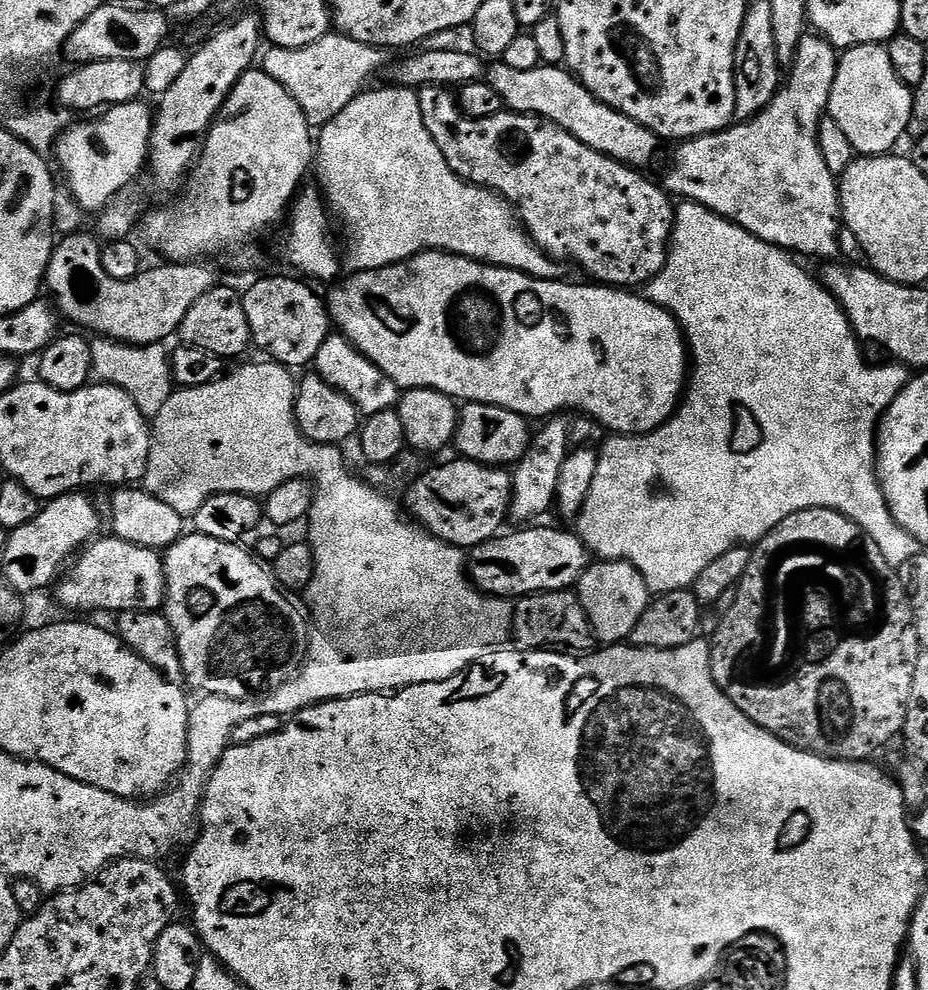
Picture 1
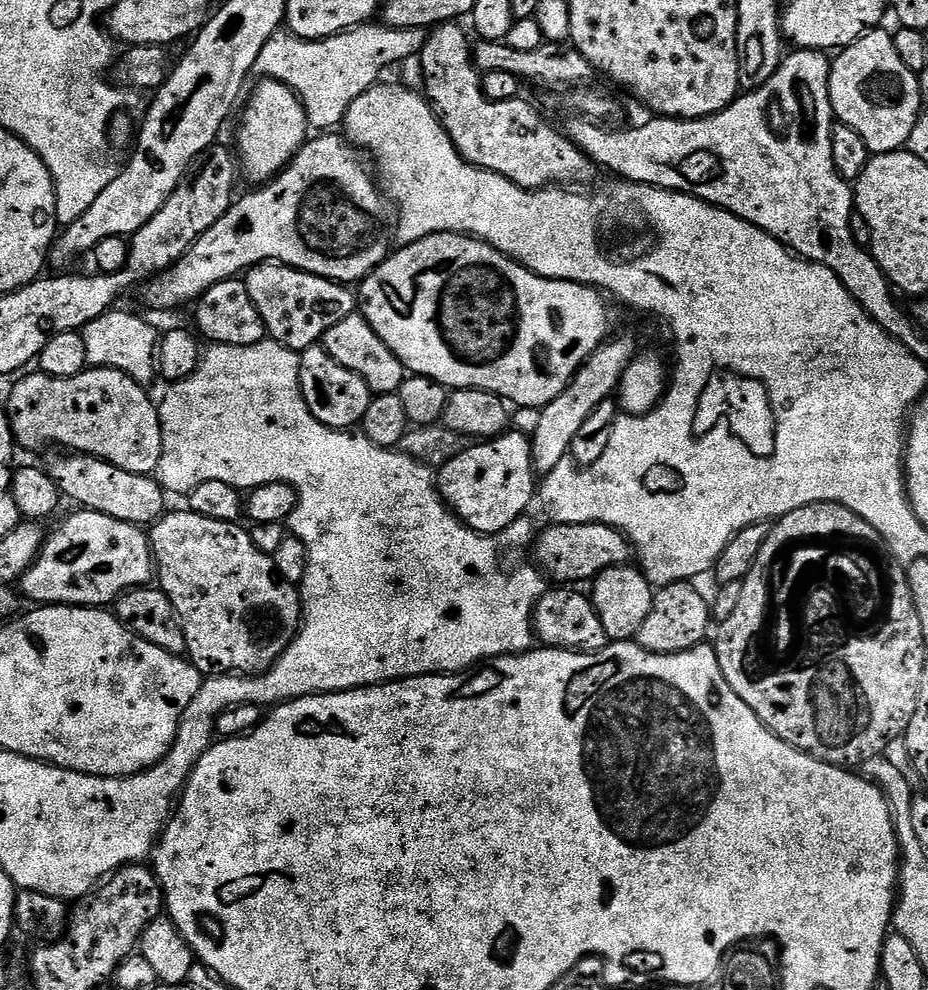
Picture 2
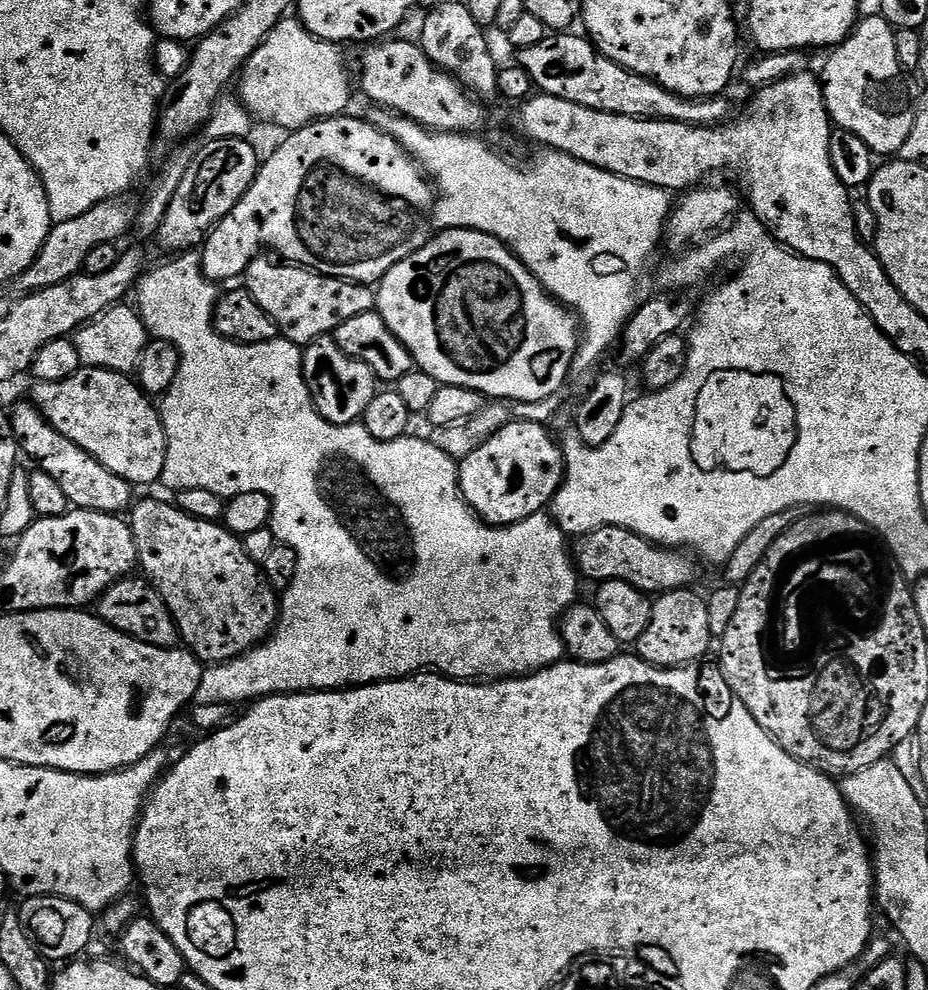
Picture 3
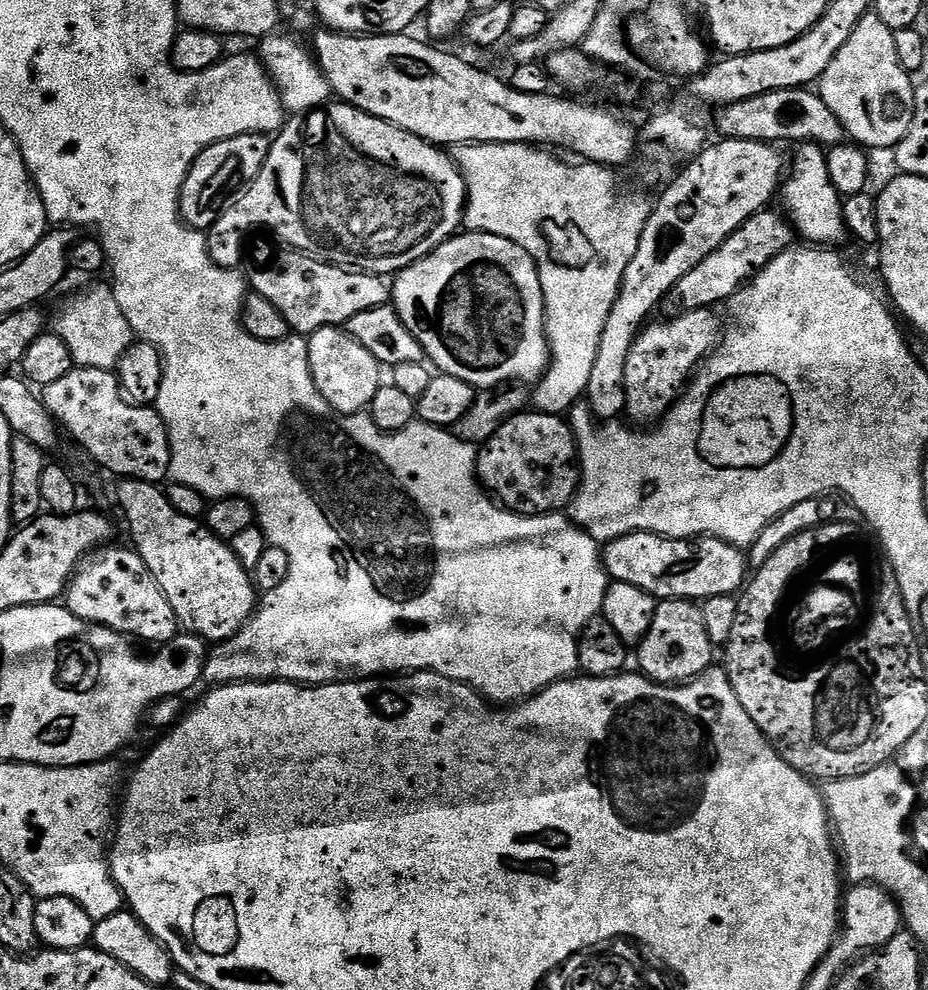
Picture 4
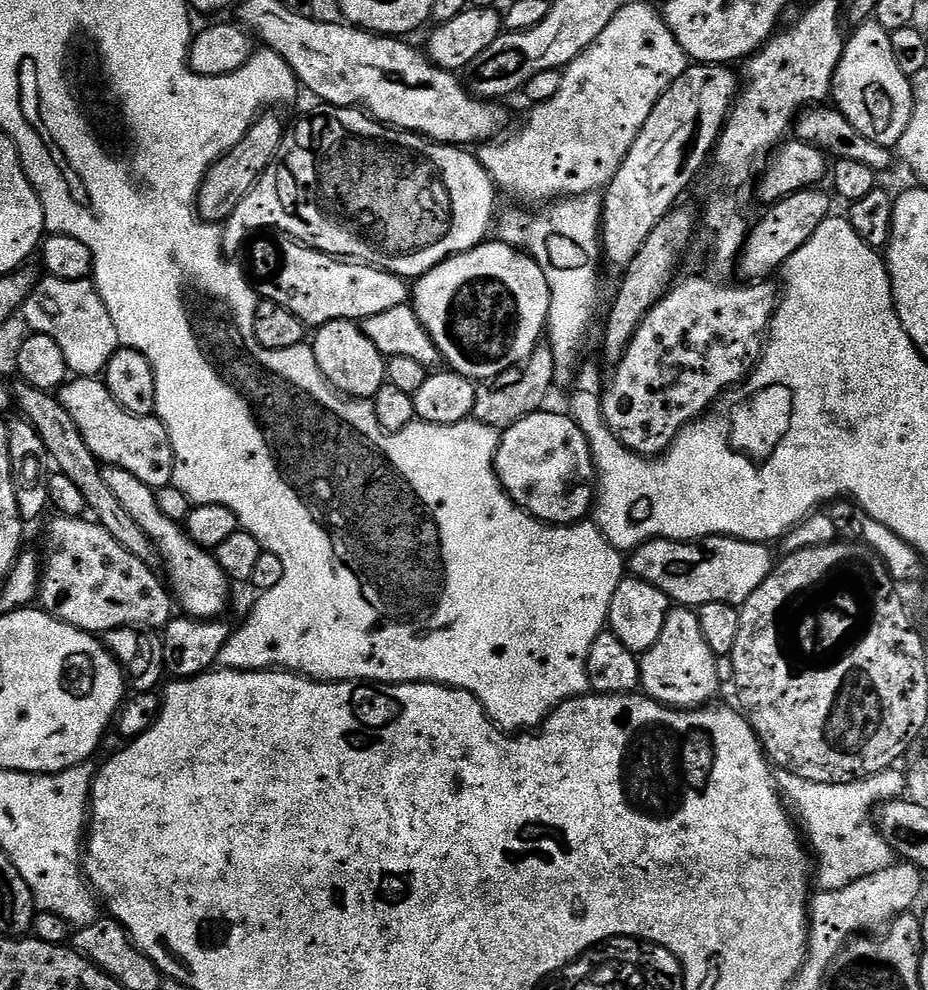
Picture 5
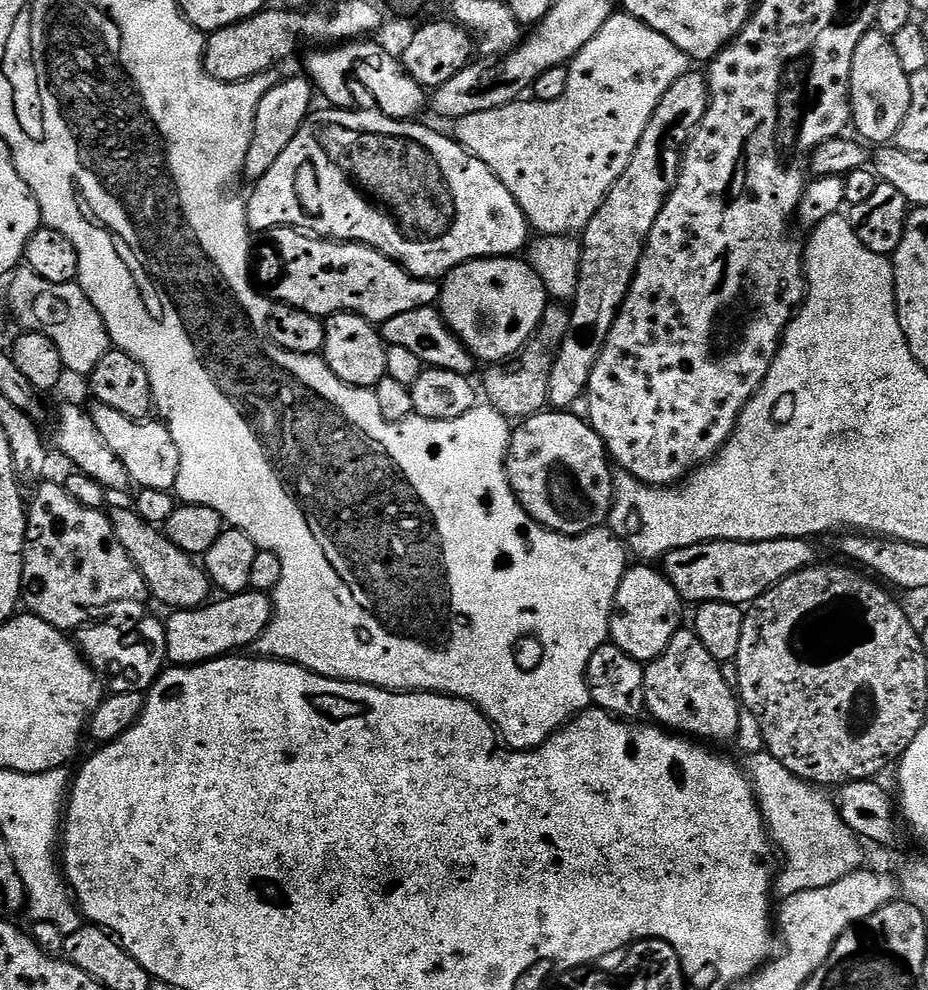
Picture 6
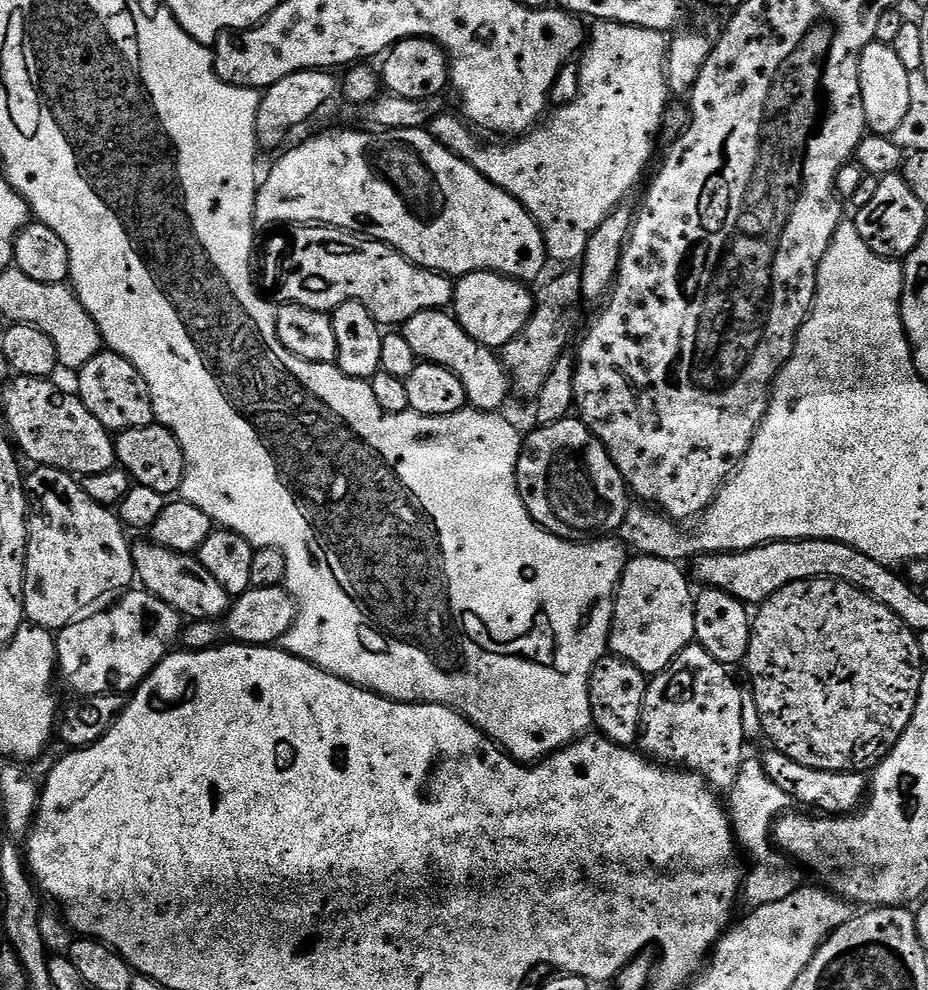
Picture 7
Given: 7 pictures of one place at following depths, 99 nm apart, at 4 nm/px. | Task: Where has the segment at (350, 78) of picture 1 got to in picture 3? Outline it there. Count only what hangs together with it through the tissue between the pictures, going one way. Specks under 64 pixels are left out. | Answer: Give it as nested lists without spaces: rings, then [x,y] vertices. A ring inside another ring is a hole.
[[[284,20],[277,23],[274,30],[263,40],[263,44],[241,68],[238,98],[255,121],[274,124],[284,128],[283,131],[293,132],[316,120],[343,115],[349,109],[347,106],[350,102],[350,90],[354,86],[353,83],[352,86],[350,84],[346,62],[341,54],[343,51],[337,45],[320,40],[303,28],[288,33],[287,24]]]

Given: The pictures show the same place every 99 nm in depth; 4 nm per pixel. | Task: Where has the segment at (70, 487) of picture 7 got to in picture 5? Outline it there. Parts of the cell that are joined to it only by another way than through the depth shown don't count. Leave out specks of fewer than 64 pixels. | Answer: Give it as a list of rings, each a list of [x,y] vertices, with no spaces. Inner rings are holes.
[[[59,514],[53,517],[48,524],[48,557],[45,555],[42,560],[38,593],[38,604],[43,611],[49,612],[55,620],[93,634],[107,634],[116,628],[133,626],[141,630],[163,630],[168,627],[174,619],[174,597],[168,584],[152,573],[155,572],[153,565],[134,558],[130,550],[122,550],[122,546],[118,546],[113,536],[106,534],[95,519]]]

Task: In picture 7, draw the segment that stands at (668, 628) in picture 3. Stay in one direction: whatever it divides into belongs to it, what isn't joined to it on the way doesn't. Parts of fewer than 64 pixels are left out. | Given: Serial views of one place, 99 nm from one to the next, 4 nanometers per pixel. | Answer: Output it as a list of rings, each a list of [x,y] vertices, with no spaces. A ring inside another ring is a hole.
[[[691,643],[666,666],[666,670],[655,673],[649,679],[646,698],[642,706],[638,748],[643,755],[668,766],[694,772],[708,781],[713,789],[731,790],[738,778],[740,763],[745,760],[744,752],[744,696],[732,681],[727,667],[719,664],[698,643]]]

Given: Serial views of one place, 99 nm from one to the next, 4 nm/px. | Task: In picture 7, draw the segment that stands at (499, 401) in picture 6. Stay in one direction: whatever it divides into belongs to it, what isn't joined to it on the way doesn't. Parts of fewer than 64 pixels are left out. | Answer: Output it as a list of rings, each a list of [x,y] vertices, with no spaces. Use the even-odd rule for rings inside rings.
[[[579,271],[560,272],[553,280],[547,280],[539,285],[540,293],[535,293],[532,317],[526,322],[524,329],[514,338],[510,338],[510,342],[506,342],[506,346],[498,352],[504,369],[508,371],[510,388],[515,395],[517,392],[520,396],[536,398],[546,385],[555,363],[560,356],[565,355],[567,348],[564,347],[567,346],[568,339],[577,335],[576,323],[580,320],[580,304],[585,303]]]

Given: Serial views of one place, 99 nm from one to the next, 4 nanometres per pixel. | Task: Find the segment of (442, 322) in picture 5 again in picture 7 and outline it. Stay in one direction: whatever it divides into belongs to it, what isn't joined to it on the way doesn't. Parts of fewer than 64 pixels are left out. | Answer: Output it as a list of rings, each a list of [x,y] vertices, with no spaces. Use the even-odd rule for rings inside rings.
[[[471,272],[469,276],[461,276],[455,281],[450,308],[470,338],[487,348],[499,350],[510,342],[510,338],[519,334],[532,317],[534,296],[524,288],[527,287],[521,281],[496,272]]]

